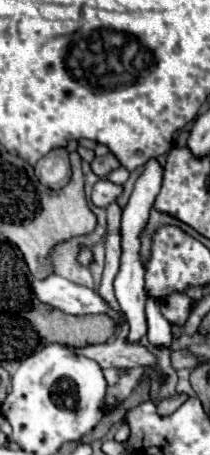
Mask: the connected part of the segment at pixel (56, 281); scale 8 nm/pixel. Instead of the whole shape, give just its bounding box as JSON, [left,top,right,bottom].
[31,274,119,320]

